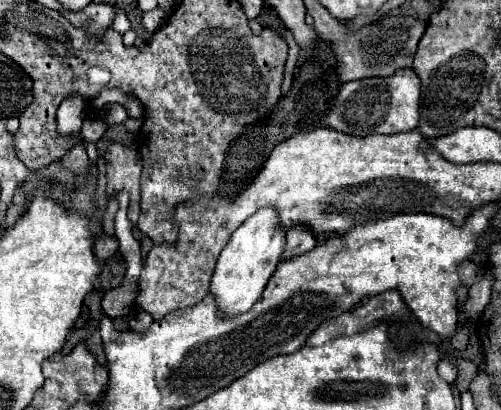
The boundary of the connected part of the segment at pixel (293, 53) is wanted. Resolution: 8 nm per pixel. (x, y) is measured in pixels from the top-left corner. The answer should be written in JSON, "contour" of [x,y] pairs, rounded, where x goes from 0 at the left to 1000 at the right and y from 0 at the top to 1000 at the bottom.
{"contour":[[[575,78],[571,83],[571,102],[575,107],[577,122],[575,122],[575,139],[573,149],[569,156],[569,168],[567,168],[567,195],[561,207],[561,234],[571,234],[575,222],[581,215],[581,202],[585,195],[585,183],[587,183],[587,168],[593,154],[593,144],[597,139],[599,120],[593,105],[589,102],[587,93],[583,93],[583,83]]]}

